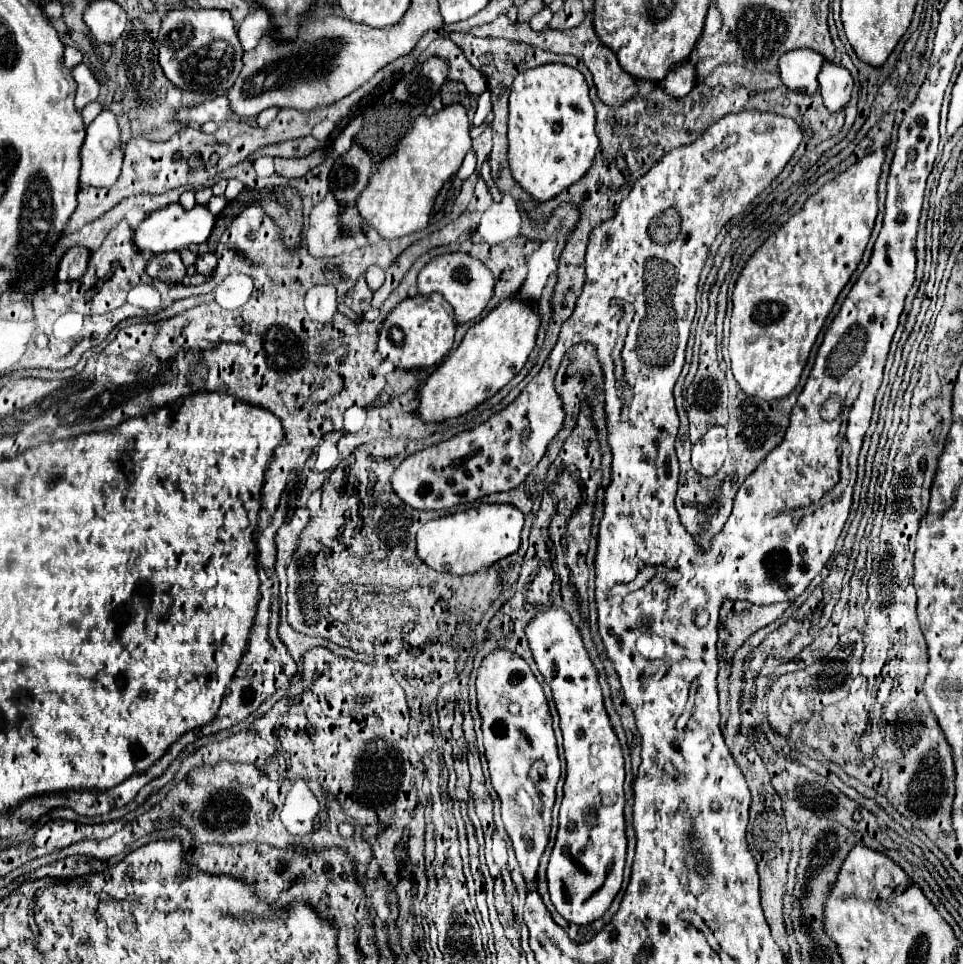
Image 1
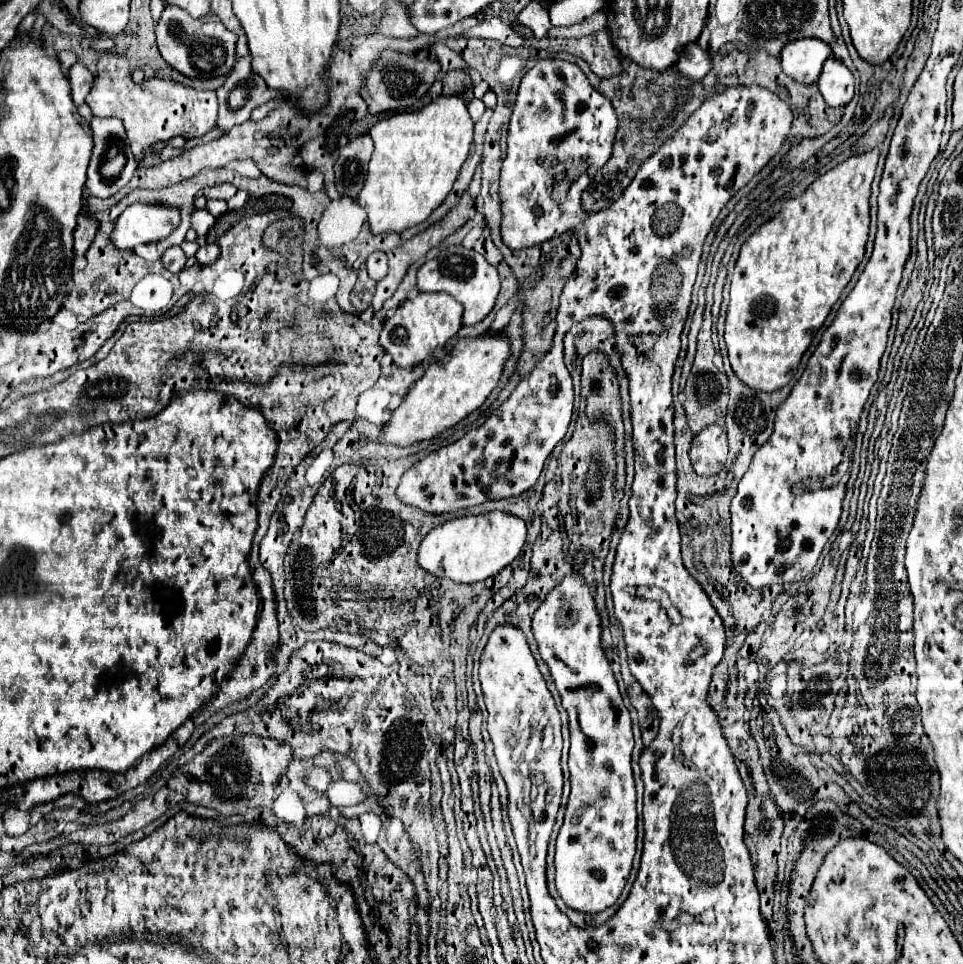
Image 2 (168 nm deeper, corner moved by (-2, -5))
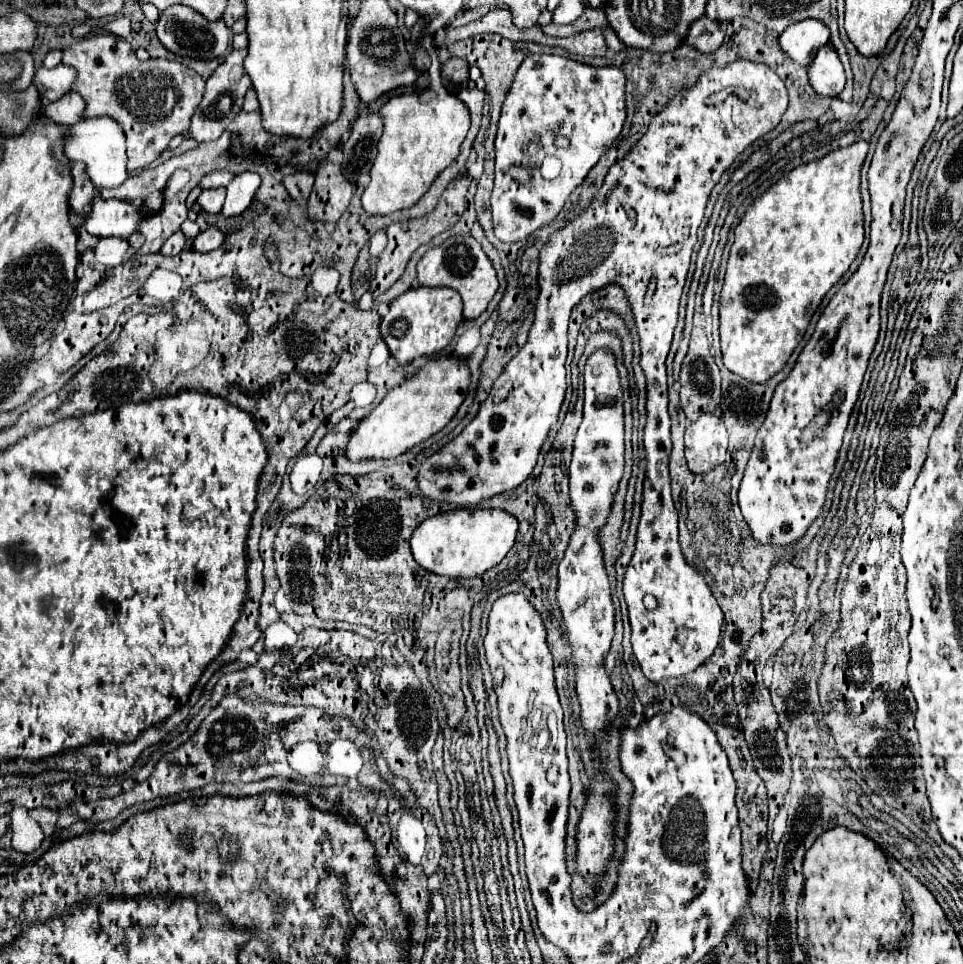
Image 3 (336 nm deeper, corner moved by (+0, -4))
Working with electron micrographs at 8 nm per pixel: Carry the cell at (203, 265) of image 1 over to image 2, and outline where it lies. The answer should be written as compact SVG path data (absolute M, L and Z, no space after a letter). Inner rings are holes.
M207 243L203 247L199 247L199 251L195 253L199 265L207 265L207 263L213 263L217 257L219 257L219 245L217 243Z

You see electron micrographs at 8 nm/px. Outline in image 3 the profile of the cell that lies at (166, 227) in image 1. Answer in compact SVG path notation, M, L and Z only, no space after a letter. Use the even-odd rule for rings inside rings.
M93 200L93 210L85 218L85 230L97 238L121 238L129 240L133 232L139 232L145 214L141 208L123 200Z

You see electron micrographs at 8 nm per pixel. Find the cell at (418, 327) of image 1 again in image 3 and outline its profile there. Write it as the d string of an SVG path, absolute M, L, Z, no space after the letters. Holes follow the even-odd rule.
M411 288L389 304L389 312L381 320L381 336L397 362L407 364L419 356L429 356L443 350L463 320L461 310L461 298L451 288Z

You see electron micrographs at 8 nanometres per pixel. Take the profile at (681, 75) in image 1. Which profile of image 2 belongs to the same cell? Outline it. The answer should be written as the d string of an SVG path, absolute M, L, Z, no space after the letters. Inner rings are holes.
M693 41L681 53L681 57L677 61L677 69L689 79L695 79L695 81L703 79L707 75L707 71L711 69L711 53L707 49L703 49L697 41Z

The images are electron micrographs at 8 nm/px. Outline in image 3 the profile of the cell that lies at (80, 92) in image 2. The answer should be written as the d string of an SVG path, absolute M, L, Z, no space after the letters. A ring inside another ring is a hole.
M59 64L57 68L39 68L37 74L33 76L33 84L39 90L41 100L55 102L63 98L67 92L73 90L73 84L77 80L77 70L73 70L67 64Z

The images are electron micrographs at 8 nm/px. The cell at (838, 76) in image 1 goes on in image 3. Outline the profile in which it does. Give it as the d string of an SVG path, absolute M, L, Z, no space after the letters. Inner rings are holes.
M831 44L823 46L809 68L809 82L817 94L837 98L845 88L845 70Z

